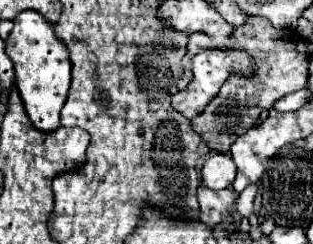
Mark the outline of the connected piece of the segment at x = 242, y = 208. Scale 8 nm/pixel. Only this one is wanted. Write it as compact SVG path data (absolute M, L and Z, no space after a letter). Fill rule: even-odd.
M248 186L244 192L240 192L240 194L238 194L234 208L236 208L236 212L238 212L240 216L248 218L248 216L254 212L254 198L256 198L256 190L258 190L256 186Z

